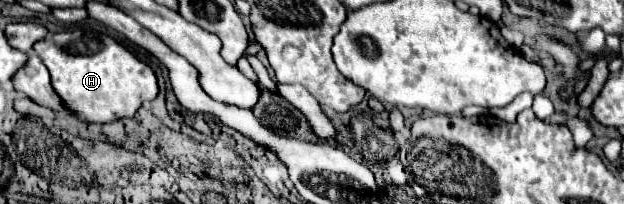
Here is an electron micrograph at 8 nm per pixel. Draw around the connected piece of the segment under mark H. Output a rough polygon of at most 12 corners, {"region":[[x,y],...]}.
{"region":[[92,28],[34,44],[64,104],[88,122],[132,118],[156,72]]}

